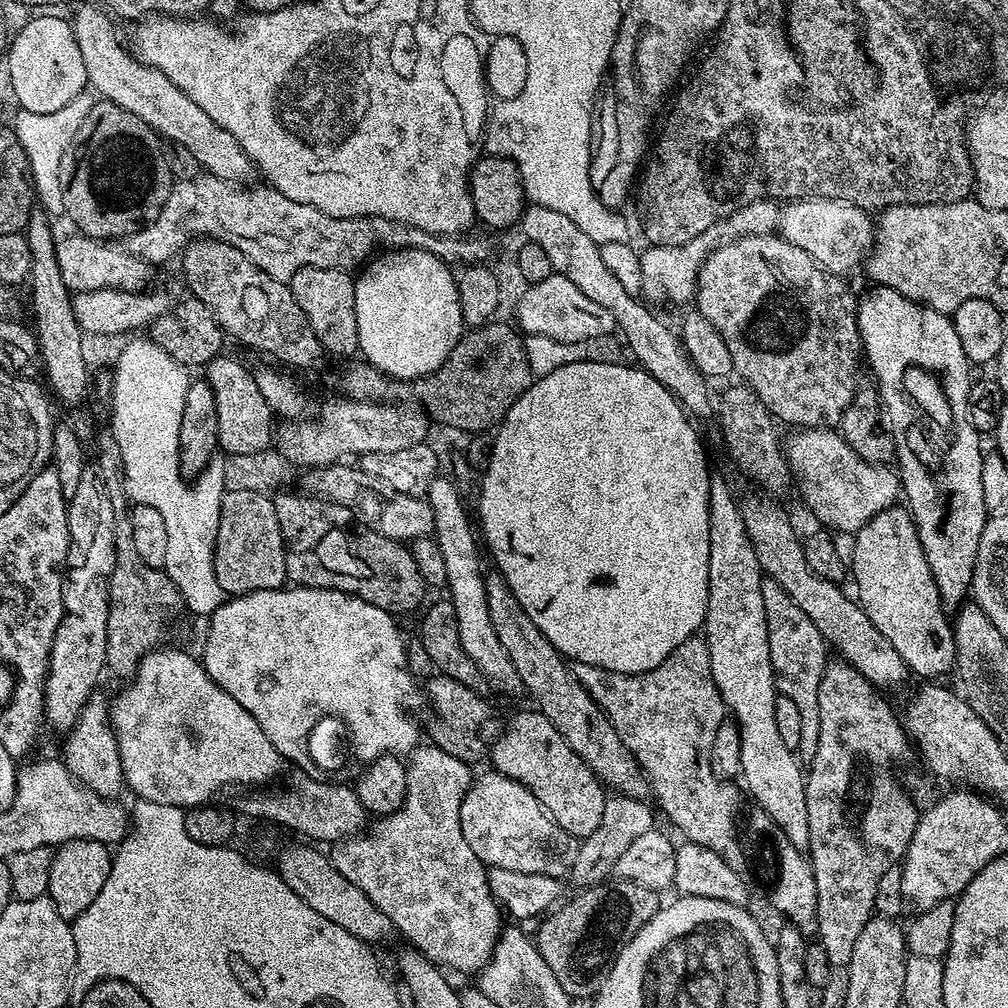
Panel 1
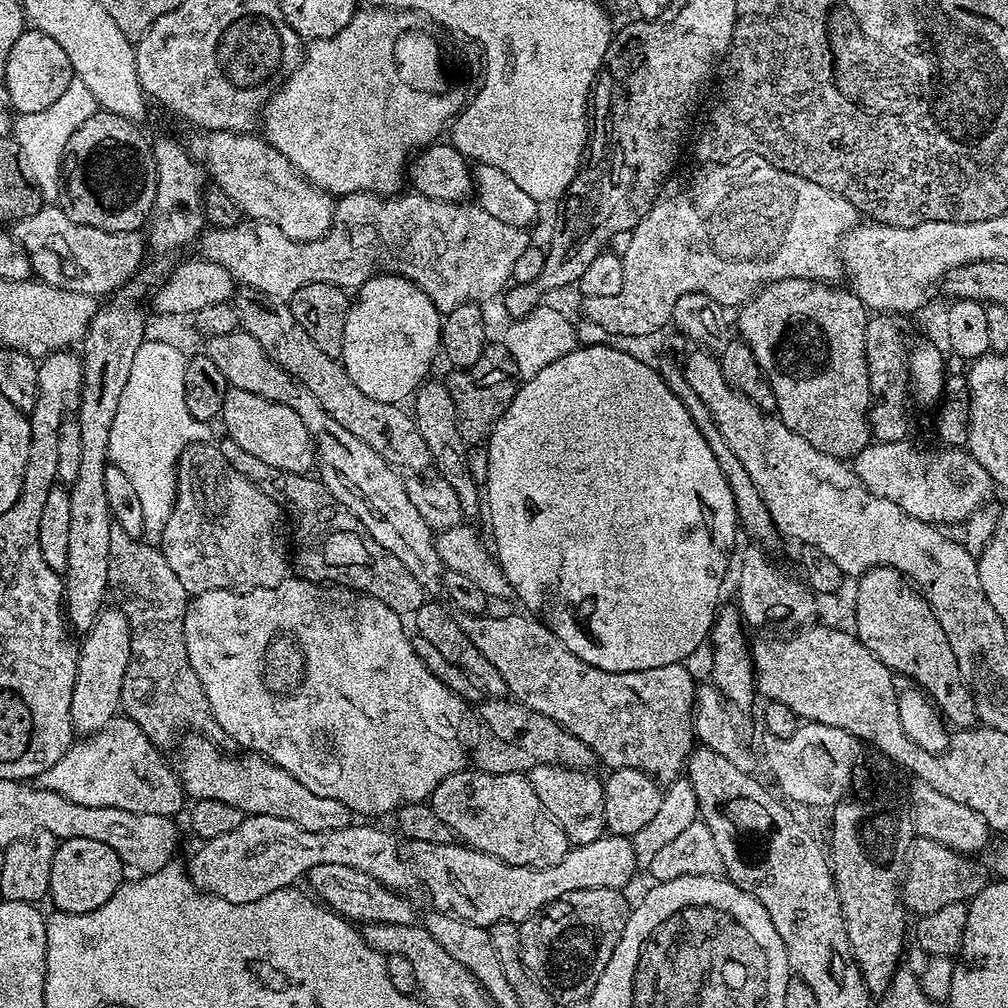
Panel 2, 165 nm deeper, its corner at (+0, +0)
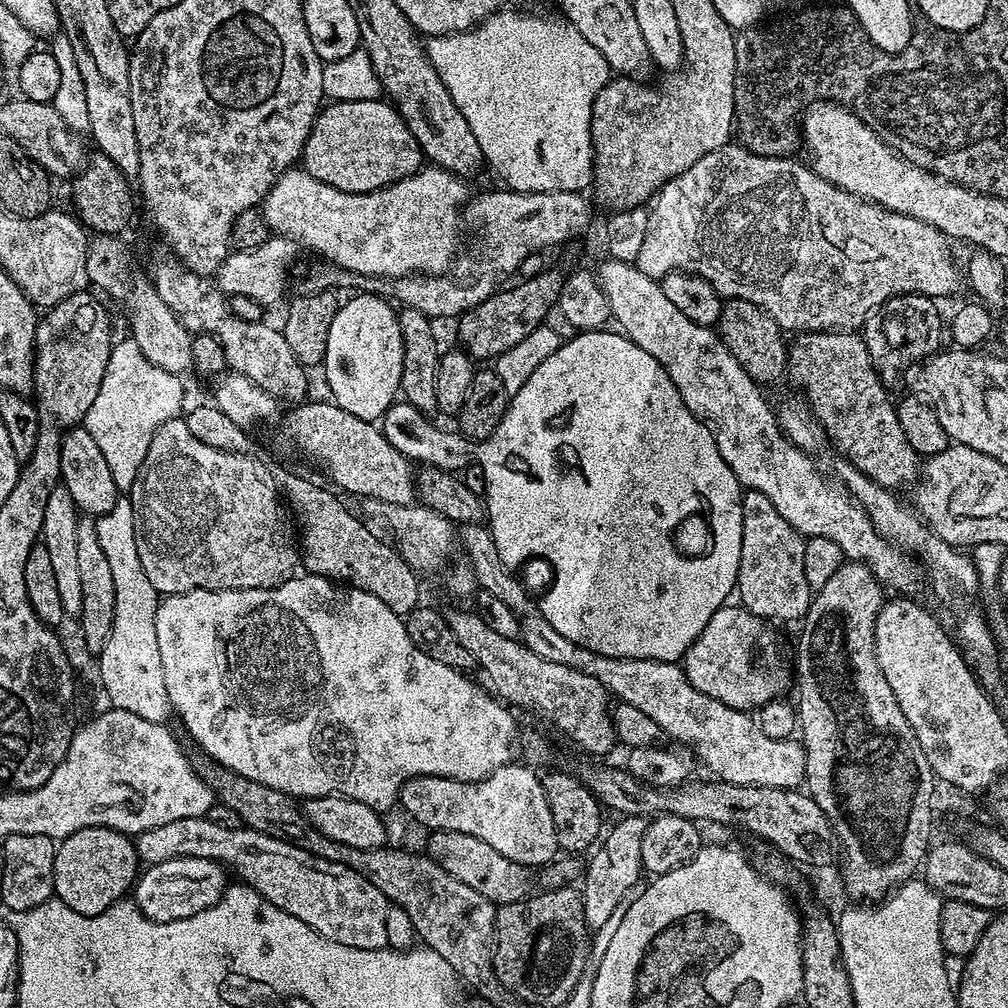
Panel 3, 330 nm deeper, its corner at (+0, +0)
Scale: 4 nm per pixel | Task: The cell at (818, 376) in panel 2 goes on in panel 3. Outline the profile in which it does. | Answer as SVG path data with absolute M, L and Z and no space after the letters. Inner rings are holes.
M837 330L835 332L801 332L795 337L796 341L791 341L788 349L788 370L787 375L792 376L792 380L801 388L799 391L802 393L803 399L807 400L810 410L814 414L814 418L818 423L823 426L827 439L830 444L833 444L838 451L841 452L843 459L847 463L853 464L859 472L866 474L875 482L878 486L887 488L889 490L900 490L903 484L911 485L913 481L921 475L922 460L921 457L916 455L916 452L910 446L910 442L906 442L906 434L902 434L902 426L898 426L898 414L896 413L896 404L894 400L888 397L889 389L886 387L880 375L876 372L876 369L872 366L872 359L868 357L868 351L864 345L863 335L857 334L852 330Z

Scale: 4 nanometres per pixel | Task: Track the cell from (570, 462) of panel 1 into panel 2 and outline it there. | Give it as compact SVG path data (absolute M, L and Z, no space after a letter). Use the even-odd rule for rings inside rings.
M609 344L606 345L586 345L578 346L566 358L558 358L558 362L550 362L546 370L538 370L534 378L523 381L517 387L514 398L510 406L502 414L502 418L494 426L490 437L490 459L488 461L488 479L486 481L486 516L492 519L492 536L496 539L494 544L494 555L500 561L500 569L506 574L510 582L515 599L520 599L525 604L527 611L536 619L542 621L544 625L570 650L570 654L578 654L582 662L590 666L598 666L598 670L607 672L637 672L638 670L654 670L658 666L670 666L687 661L687 656L692 656L700 648L700 643L709 639L712 631L712 624L716 620L718 605L721 603L720 591L724 588L724 579L728 576L728 559L732 556L732 547L736 544L736 532L738 534L738 523L736 516L734 495L731 494L730 486L718 464L718 458L707 445L706 438L699 432L693 418L684 407L683 401L676 395L673 385L667 384L660 377L661 373L657 369L640 362L637 358L630 357L627 353L614 350Z

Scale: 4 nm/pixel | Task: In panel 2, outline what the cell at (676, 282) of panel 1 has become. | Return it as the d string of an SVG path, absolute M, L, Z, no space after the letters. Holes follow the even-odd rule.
M739 156L737 160L729 160L723 164L709 167L707 170L709 172L702 173L693 184L686 185L681 192L657 199L651 210L646 214L646 218L642 218L642 222L638 222L638 226L632 229L632 250L622 256L624 261L622 290L618 290L618 294L606 298L587 297L583 301L585 303L583 315L587 319L598 322L598 325L608 330L611 335L659 333L663 329L663 324L667 325L671 321L672 311L678 303L678 298L682 298L682 294L687 292L706 294L710 298L714 298L714 302L724 305L725 309L732 310L732 307L735 309L737 306L749 303L755 297L758 286L767 286L773 284L776 280L785 280L787 276L821 282L836 282L839 281L839 276L841 279L845 275L844 265L840 258L840 241L844 239L844 233L855 228L858 223L857 210L853 204L846 202L846 198L836 196L830 190L818 186L818 182L810 182L810 178L802 178L798 174L782 170L777 164L771 164L764 156Z

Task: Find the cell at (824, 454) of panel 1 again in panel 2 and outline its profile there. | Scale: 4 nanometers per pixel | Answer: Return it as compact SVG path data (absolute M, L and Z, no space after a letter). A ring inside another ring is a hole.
M900 441L898 443L882 443L872 442L868 446L864 447L862 451L857 455L852 462L852 469L856 473L856 476L863 481L864 485L872 494L878 496L878 498L887 498L890 502L894 502L895 505L902 506L902 510L914 517L921 518L921 520L928 523L933 523L937 526L948 526L944 524L962 524L965 520L968 520L970 514L974 510L978 509L984 503L987 503L993 496L991 496L993 490L996 490L996 483L993 480L992 475L989 474L984 467L981 466L977 460L970 455L965 449L962 448L940 448L938 452L928 456L924 454L918 447L914 446L913 441Z

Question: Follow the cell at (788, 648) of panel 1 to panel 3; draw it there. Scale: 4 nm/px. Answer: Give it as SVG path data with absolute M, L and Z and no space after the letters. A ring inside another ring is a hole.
M748 490L743 493L742 518L742 556L736 579L739 603L748 612L765 617L801 621L814 595L803 571L805 537L778 514L770 498L761 492Z

